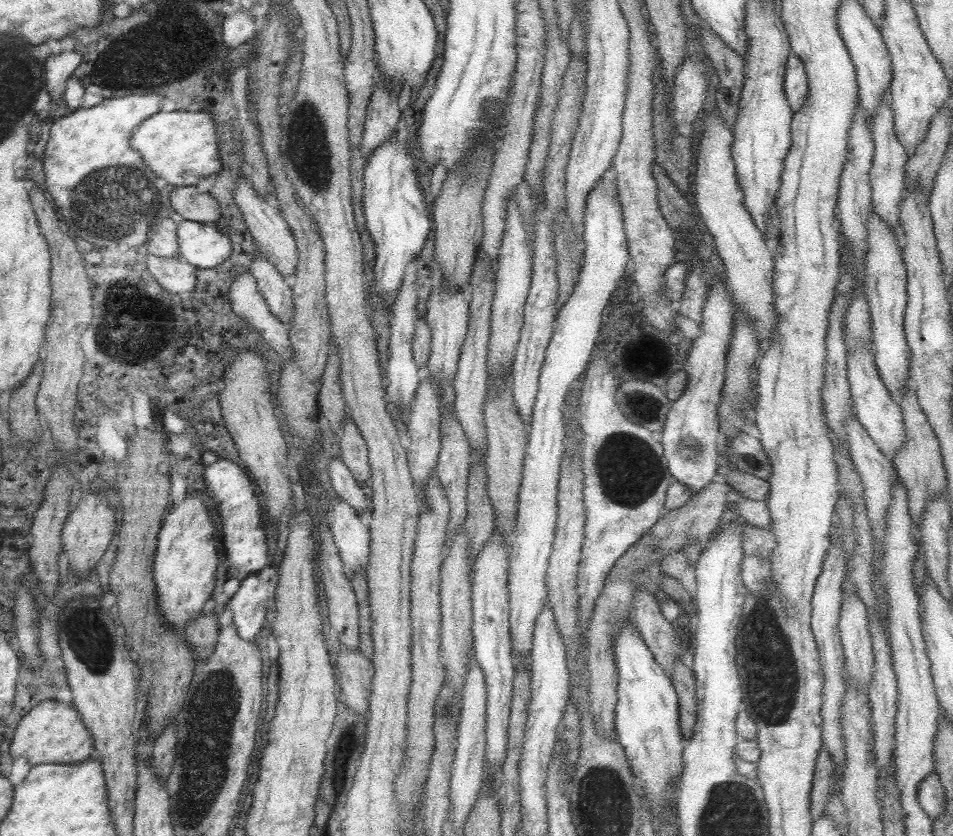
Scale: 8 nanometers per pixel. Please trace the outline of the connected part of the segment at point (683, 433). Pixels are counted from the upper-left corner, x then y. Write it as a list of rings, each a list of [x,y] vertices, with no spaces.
[[[711,277],[708,293],[700,312],[699,332],[685,357],[682,371],[686,374],[683,392],[671,403],[661,432],[656,439],[662,446],[667,473],[672,481],[687,487],[691,497],[709,482],[716,480],[720,448],[726,441],[716,421],[716,408],[722,396],[728,344],[732,339],[733,308],[729,307],[721,277]]]

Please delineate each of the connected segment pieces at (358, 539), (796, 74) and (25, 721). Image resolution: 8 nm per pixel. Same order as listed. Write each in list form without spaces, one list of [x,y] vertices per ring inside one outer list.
[[[345,502],[331,506],[328,528],[345,569],[350,573],[364,570],[367,562],[369,534],[366,520],[357,516]]]
[[[792,53],[786,59],[783,90],[792,114],[795,114],[807,94],[807,77],[801,60]]]
[[[52,699],[42,700],[30,708],[18,721],[8,746],[8,755],[14,758],[25,758],[30,766],[36,764],[73,764],[93,755],[91,736],[83,726],[78,712],[71,704],[61,704]]]

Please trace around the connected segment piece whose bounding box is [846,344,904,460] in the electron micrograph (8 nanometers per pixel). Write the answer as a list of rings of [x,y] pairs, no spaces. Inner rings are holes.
[[[870,344],[869,347],[849,349],[846,355],[846,377],[852,405],[851,412],[856,416],[860,426],[866,430],[869,438],[872,438],[879,452],[891,460],[895,452],[899,452],[898,448],[902,447],[901,443],[904,439],[902,408],[891,398],[889,391],[881,382]]]

